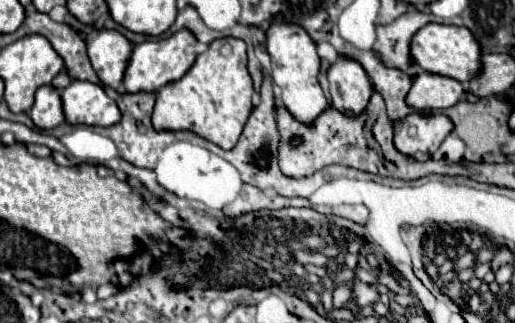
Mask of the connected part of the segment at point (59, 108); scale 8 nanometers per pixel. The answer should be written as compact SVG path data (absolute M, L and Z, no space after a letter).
M43 85L35 93L35 105L31 109L31 119L39 129L53 129L65 121L61 95L53 85Z

